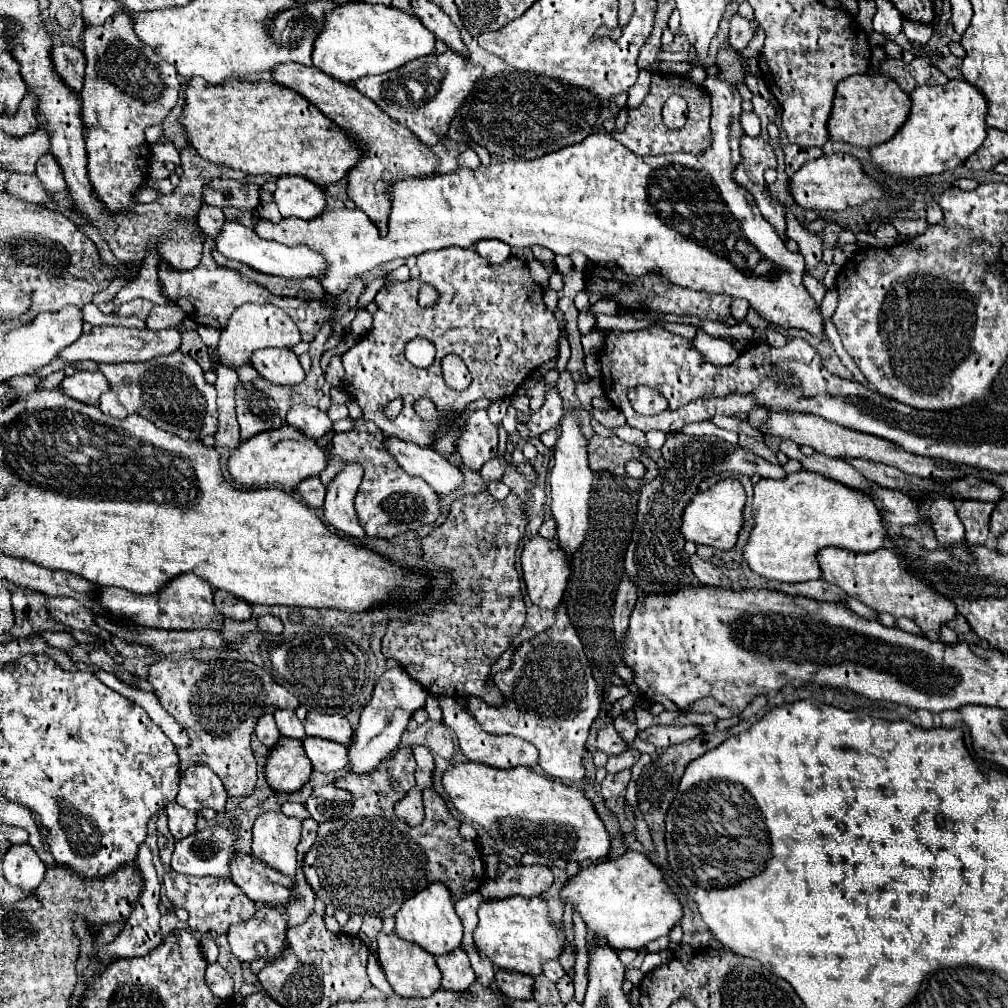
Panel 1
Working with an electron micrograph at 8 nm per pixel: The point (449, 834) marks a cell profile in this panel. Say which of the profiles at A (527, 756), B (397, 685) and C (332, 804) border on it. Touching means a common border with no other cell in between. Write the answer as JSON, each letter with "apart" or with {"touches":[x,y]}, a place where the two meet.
{"A":"apart","B":{"touches":[376,766]},"C":{"touches":[351,804]}}

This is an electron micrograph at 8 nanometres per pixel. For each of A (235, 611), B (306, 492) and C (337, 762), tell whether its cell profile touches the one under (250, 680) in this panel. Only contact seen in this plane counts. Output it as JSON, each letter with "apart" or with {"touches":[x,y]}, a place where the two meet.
{"A":"apart","B":"apart","C":"apart"}

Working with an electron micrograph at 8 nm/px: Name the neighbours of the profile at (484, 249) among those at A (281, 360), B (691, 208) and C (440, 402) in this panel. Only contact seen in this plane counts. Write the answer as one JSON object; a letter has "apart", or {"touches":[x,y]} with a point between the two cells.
{"A":"apart","B":{"touches":[494,238]},"C":{"touches":[487,259]}}

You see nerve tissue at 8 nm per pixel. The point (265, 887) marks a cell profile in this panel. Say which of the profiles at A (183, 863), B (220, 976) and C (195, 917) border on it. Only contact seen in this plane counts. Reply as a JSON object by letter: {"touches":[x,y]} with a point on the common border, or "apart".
{"A":{"touches":[228,864]},"B":"apart","C":{"touches":[242,890]}}

